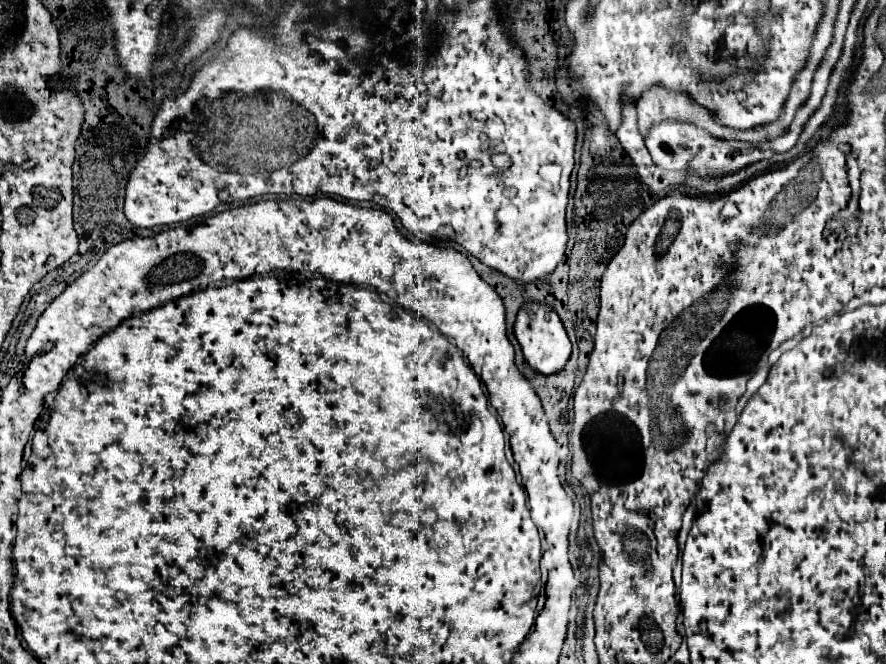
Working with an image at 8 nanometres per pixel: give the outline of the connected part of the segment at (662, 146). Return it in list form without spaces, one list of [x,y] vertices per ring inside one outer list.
[[[662,120],[654,124],[646,136],[646,148],[650,150],[652,160],[666,170],[682,170],[690,166],[700,176],[714,176],[714,178],[720,176],[722,172],[734,172],[746,164],[770,158],[776,152],[776,148],[770,148],[770,140],[760,144],[740,142],[740,140],[720,140],[714,138],[704,128],[680,120]]]

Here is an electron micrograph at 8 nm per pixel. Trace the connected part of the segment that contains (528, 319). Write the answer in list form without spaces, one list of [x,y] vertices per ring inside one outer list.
[[[540,302],[522,304],[522,308],[520,308],[518,316],[516,316],[514,334],[516,334],[516,340],[522,346],[526,362],[536,372],[540,372],[544,376],[560,372],[564,368],[564,364],[568,362],[568,358],[570,358],[570,338],[568,338],[568,334],[564,330],[564,324],[562,324],[560,316],[548,304],[540,304]]]

